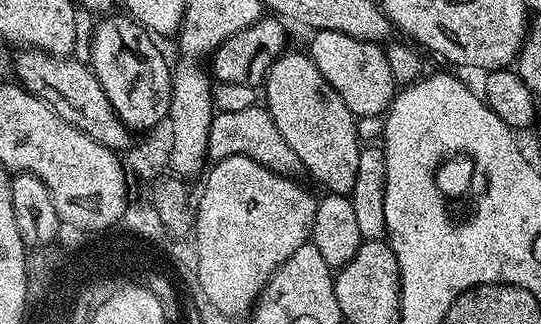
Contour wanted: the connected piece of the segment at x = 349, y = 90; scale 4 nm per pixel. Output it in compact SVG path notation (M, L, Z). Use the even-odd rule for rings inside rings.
M317 30L312 33L313 41L307 47L307 54L319 66L319 74L335 86L339 98L347 102L347 106L352 110L354 117L381 116L388 112L389 105L393 102L395 95L395 81L391 74L391 66L387 66L384 47L380 43L371 40L360 40L353 38L351 34L341 34L339 30Z

